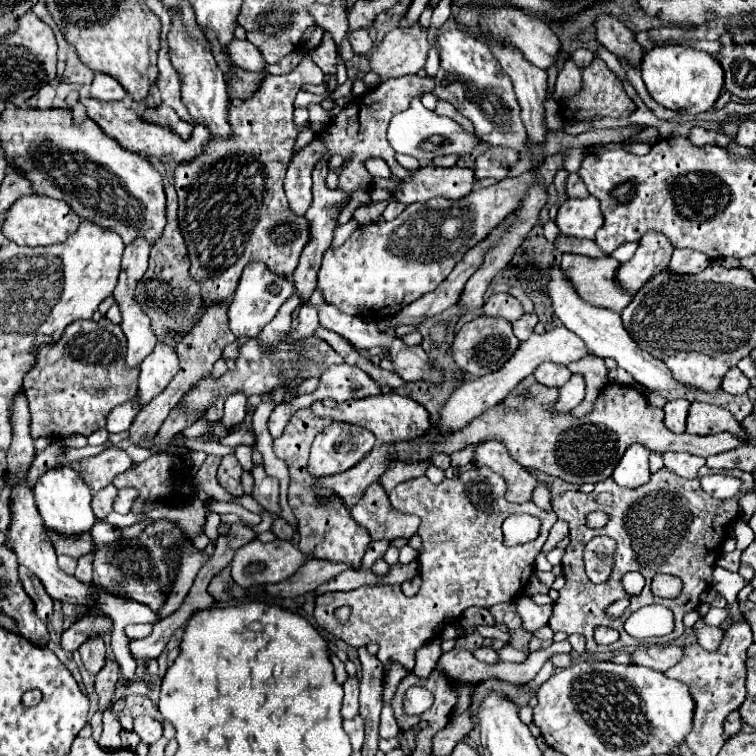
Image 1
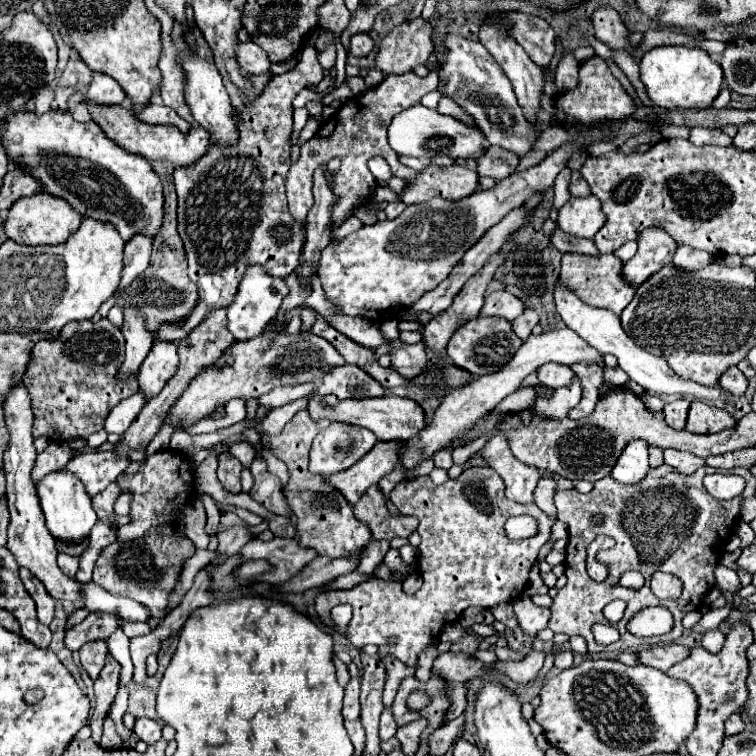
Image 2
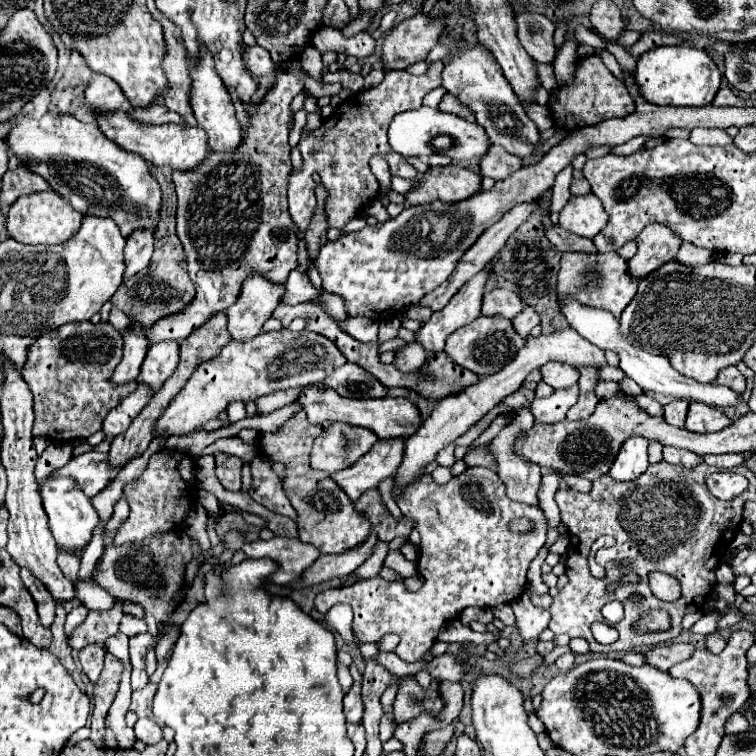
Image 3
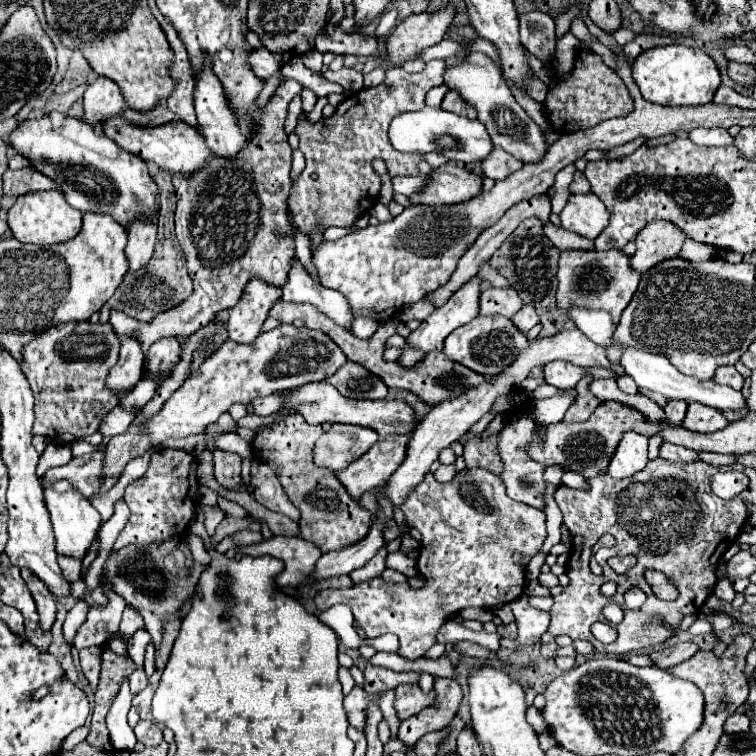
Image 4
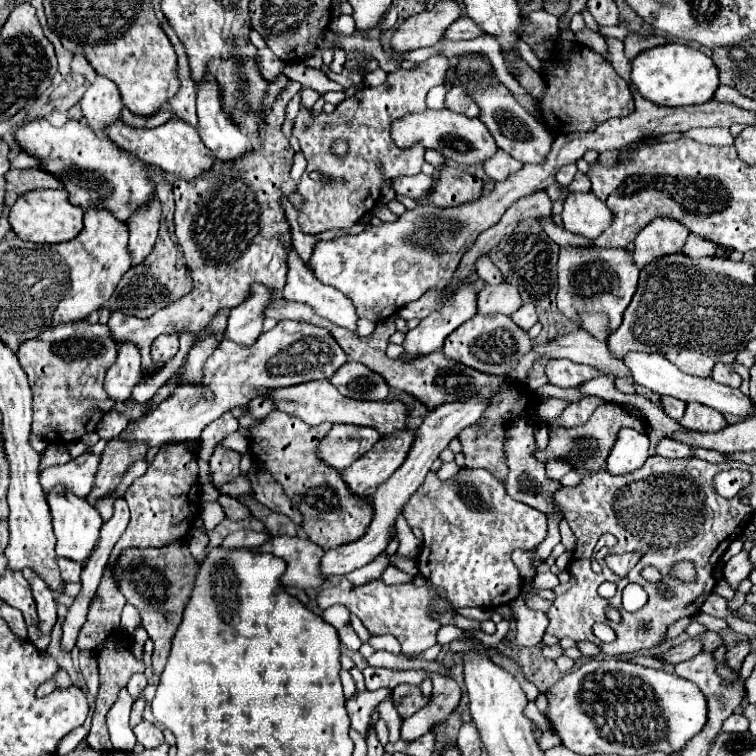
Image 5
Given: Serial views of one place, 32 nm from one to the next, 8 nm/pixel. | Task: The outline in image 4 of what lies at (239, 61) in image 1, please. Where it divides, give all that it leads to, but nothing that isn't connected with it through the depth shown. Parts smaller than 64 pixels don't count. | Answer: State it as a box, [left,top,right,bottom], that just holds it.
[252,48,282,80]

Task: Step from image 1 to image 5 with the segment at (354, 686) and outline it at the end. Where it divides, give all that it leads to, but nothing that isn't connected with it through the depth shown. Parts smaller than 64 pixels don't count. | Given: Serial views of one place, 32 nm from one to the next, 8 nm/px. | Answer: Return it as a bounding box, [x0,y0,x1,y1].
[346,688,392,738]

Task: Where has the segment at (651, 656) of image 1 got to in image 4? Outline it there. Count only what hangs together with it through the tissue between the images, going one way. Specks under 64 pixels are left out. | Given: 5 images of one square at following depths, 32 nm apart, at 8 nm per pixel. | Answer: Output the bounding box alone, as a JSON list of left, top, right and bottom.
[650,642,700,668]

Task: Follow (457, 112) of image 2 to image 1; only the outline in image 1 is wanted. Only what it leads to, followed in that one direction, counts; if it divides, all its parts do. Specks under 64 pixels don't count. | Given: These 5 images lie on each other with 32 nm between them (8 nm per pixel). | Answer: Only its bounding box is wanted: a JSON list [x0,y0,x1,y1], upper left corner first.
[436,100,462,124]

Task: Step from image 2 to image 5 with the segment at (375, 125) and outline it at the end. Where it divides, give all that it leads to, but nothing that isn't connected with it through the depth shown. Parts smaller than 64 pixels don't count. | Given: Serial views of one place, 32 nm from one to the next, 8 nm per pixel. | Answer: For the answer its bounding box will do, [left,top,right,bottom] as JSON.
[292,54,450,234]

